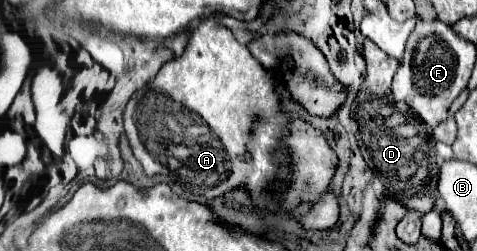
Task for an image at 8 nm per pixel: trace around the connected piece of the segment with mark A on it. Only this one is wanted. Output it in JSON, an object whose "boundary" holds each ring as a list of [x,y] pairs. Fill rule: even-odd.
{"boundary":[[[207,18],[207,20],[203,20],[197,28],[193,28],[191,34],[189,34],[189,44],[187,44],[185,52],[183,52],[179,58],[173,58],[171,62],[163,64],[161,70],[159,70],[159,74],[155,76],[155,80],[153,80],[151,84],[147,84],[139,94],[135,94],[135,98],[131,98],[131,102],[129,102],[127,108],[125,108],[125,134],[127,134],[127,138],[129,138],[129,144],[131,144],[131,150],[133,150],[135,158],[141,162],[143,170],[145,170],[149,176],[155,176],[155,174],[165,174],[165,176],[167,176],[167,174],[177,174],[181,180],[189,180],[189,184],[193,184],[195,192],[197,192],[197,194],[203,194],[205,198],[219,198],[219,196],[223,196],[223,194],[227,194],[227,192],[231,192],[231,190],[235,190],[235,188],[243,188],[243,190],[249,192],[249,198],[251,198],[251,202],[253,202],[257,208],[269,210],[269,212],[285,212],[285,214],[289,214],[289,212],[293,212],[301,202],[309,202],[309,210],[307,210],[303,216],[299,216],[299,222],[301,222],[303,230],[329,230],[329,228],[333,228],[335,222],[339,220],[339,200],[337,200],[337,196],[331,192],[331,178],[333,178],[335,168],[337,168],[337,154],[335,154],[333,148],[329,146],[325,134],[323,134],[321,130],[317,130],[315,126],[311,126],[309,122],[301,120],[297,114],[293,114],[293,112],[283,112],[283,110],[281,110],[281,98],[279,98],[279,94],[275,92],[273,74],[271,74],[269,70],[265,70],[263,66],[259,66],[259,62],[253,58],[253,54],[249,52],[249,48],[243,46],[243,44],[239,44],[239,42],[233,38],[233,34],[231,34],[227,28],[219,26],[213,18]],[[279,146],[287,148],[289,154],[293,156],[293,164],[291,164],[289,170],[281,170],[279,164],[275,162],[275,150],[277,150]],[[249,152],[251,152],[251,160],[247,162],[245,156],[247,156]],[[279,180],[285,180],[285,182],[287,182],[287,190],[283,192],[283,204],[275,204],[275,200],[273,200],[273,194],[277,192],[275,182],[279,182]]]}

